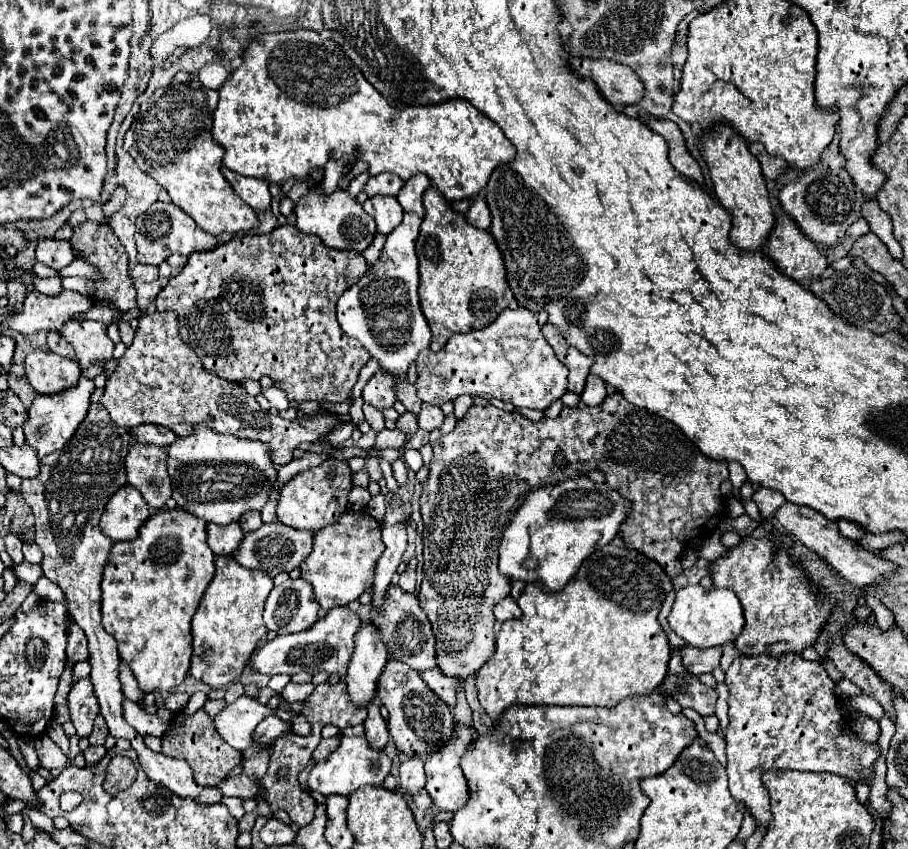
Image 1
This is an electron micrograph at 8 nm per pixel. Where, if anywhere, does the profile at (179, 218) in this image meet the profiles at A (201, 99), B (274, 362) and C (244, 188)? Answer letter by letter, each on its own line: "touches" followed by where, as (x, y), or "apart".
A: touches (193, 219)
B: touches (204, 250)
C: apart

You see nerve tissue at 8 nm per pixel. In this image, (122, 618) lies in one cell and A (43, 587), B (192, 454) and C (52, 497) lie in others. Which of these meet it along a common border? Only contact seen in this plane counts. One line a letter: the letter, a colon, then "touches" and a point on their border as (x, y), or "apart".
A: apart
B: touches (191, 513)
C: touches (101, 603)

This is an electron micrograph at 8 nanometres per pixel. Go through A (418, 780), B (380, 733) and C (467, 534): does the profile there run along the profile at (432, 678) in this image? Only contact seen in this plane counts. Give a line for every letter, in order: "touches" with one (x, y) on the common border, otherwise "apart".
A: apart
B: apart
C: touches (447, 674)

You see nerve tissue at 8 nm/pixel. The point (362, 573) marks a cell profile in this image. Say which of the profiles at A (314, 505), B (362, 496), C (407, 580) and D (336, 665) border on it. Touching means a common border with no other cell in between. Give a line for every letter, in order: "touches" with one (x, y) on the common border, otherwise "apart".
A: touches (331, 523)
B: touches (356, 509)
C: apart
D: touches (337, 606)

